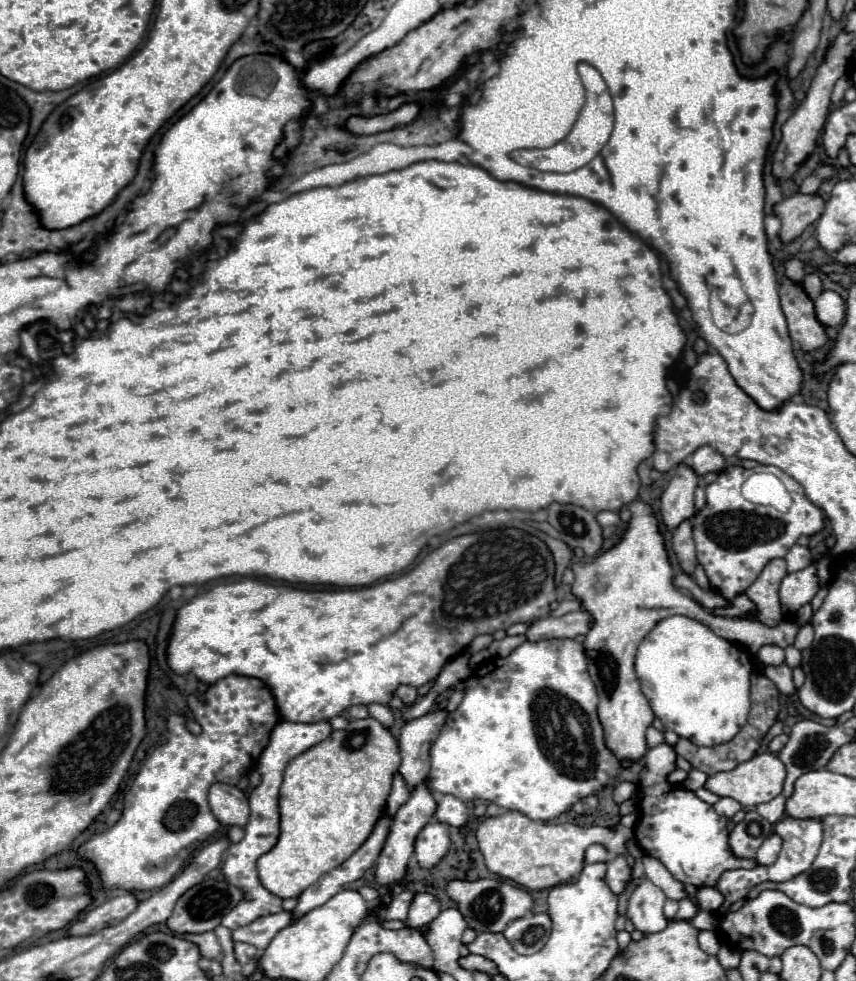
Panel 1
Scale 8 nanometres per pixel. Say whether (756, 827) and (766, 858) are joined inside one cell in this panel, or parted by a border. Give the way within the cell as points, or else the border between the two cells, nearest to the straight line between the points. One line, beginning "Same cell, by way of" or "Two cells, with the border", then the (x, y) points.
Two cells, with the border (755, 859), (755, 857), (757, 856), (758, 848), (760, 848), (760, 846), (766, 841), (766, 838), (769, 838), (770, 835), (772, 835), (775, 832)

